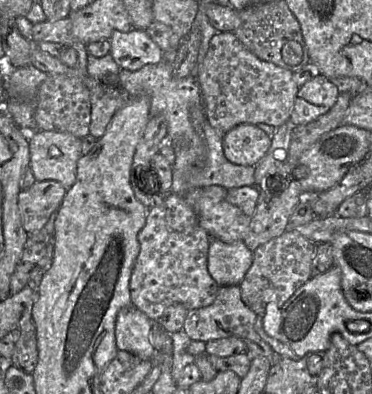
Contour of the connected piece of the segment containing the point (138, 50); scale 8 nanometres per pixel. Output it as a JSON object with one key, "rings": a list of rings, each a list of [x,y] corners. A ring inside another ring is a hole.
{"rings":[[[114,30],[109,42],[109,54],[122,69],[137,71],[147,64],[156,64],[163,59],[163,51],[145,30]]]}

